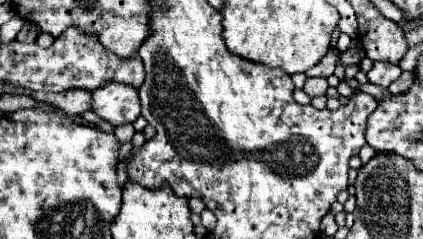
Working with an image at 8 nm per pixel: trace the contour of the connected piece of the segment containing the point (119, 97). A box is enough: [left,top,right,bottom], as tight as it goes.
[91,83,139,127]

